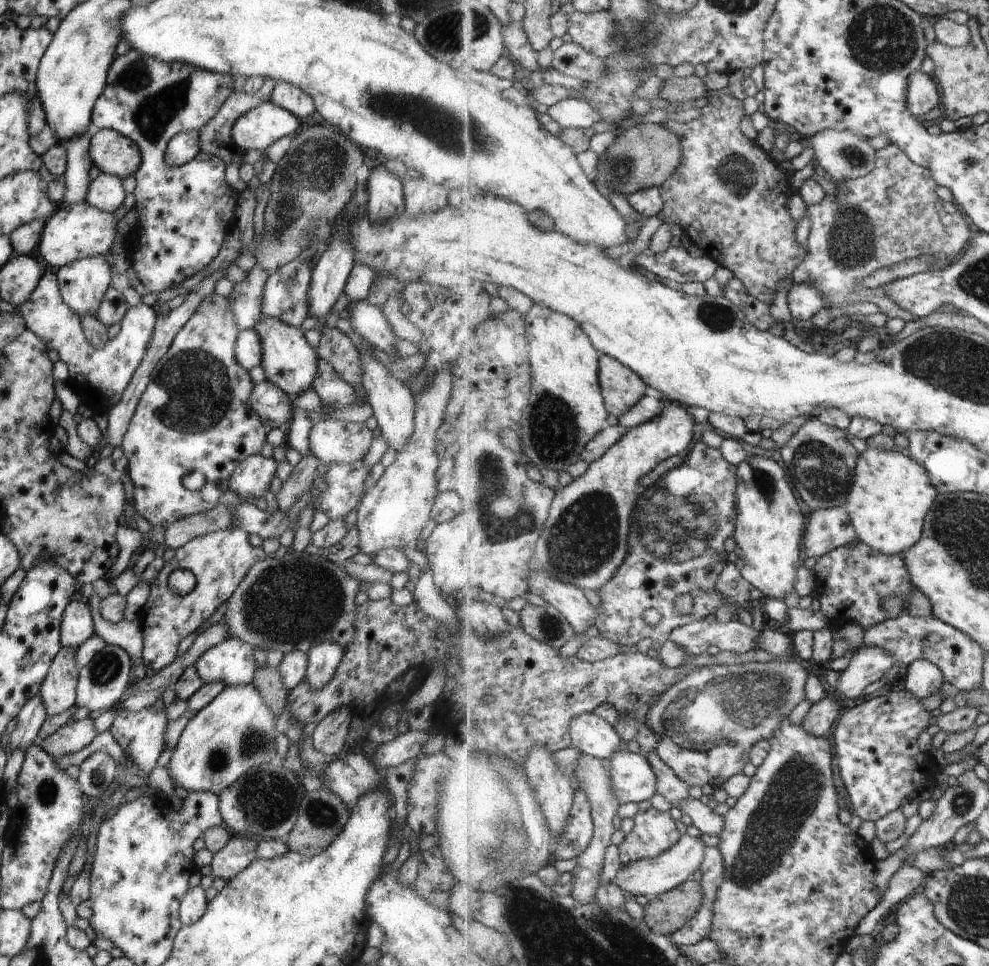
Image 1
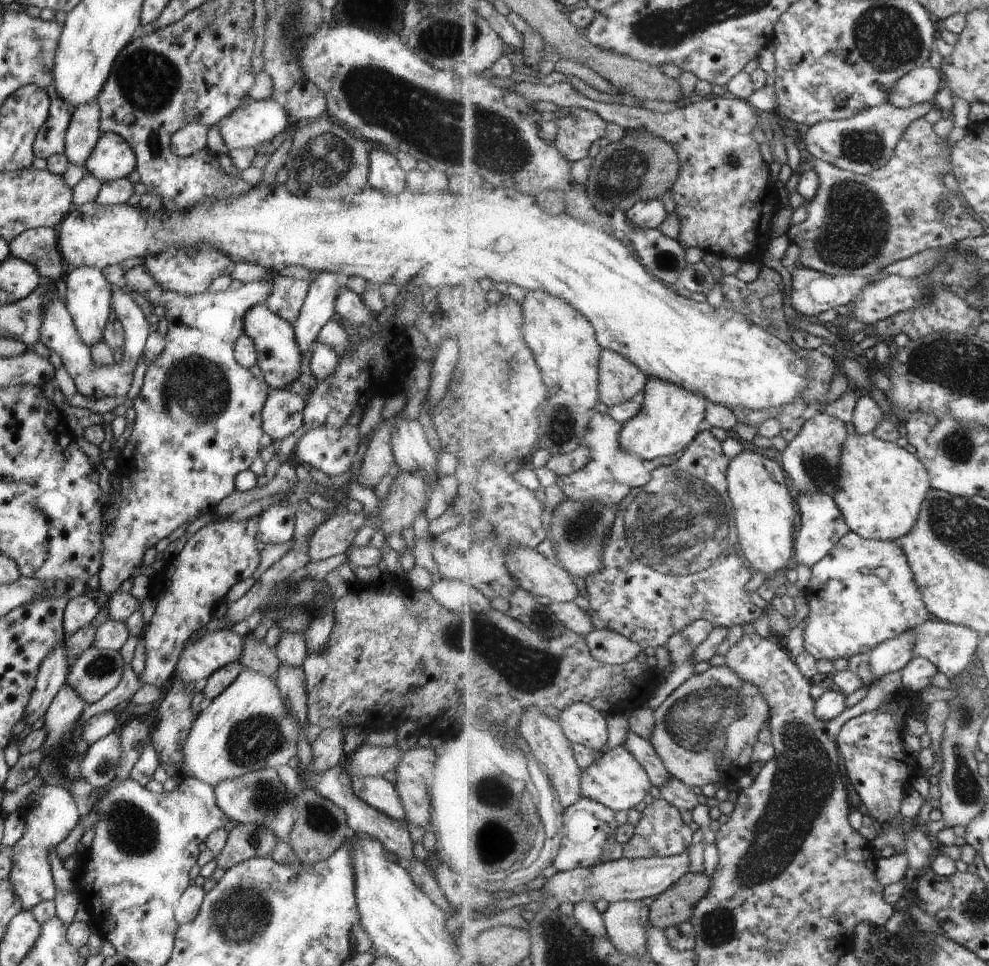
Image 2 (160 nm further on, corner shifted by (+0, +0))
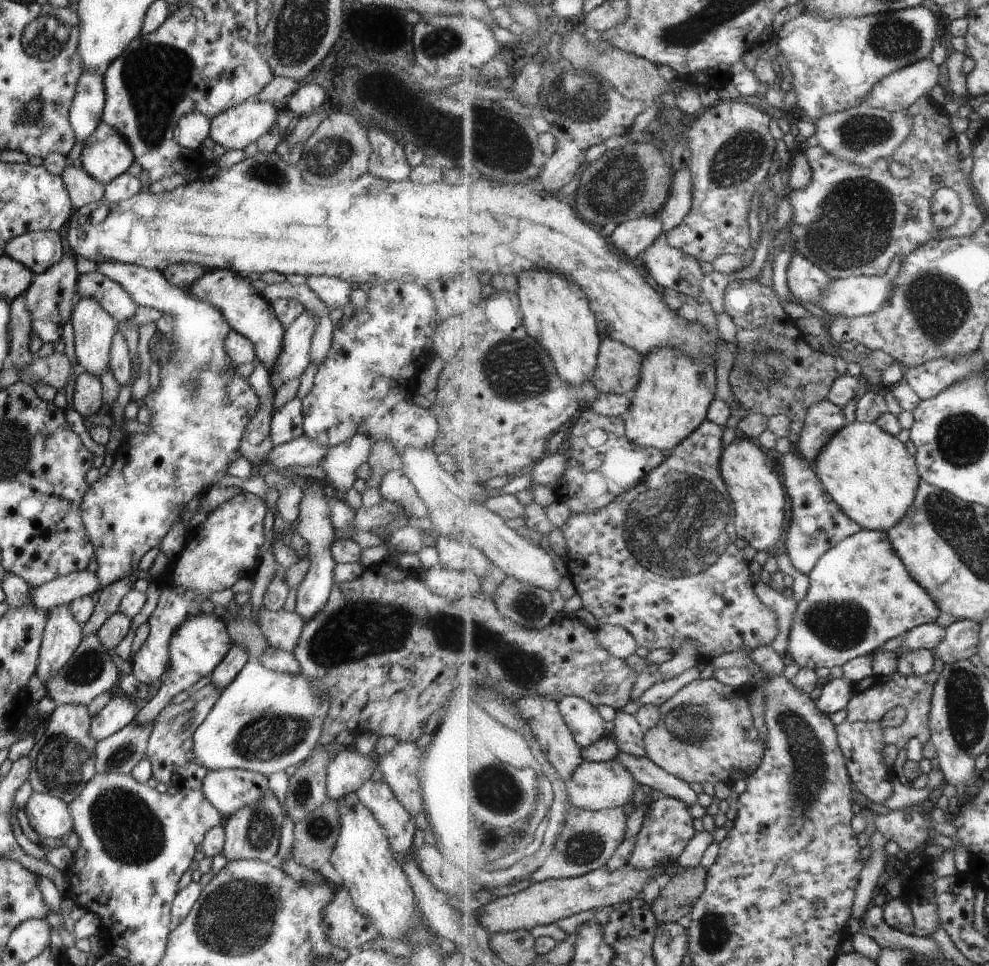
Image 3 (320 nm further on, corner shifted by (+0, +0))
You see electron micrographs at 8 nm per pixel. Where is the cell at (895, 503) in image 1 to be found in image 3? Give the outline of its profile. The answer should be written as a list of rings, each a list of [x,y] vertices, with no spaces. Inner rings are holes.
[[[859,420],[844,426],[824,446],[823,452],[816,458],[815,471],[821,482],[824,482],[829,494],[836,499],[837,504],[853,520],[870,531],[888,531],[899,524],[912,508],[922,479],[916,458],[907,450],[905,443],[885,432],[876,422],[868,423]]]

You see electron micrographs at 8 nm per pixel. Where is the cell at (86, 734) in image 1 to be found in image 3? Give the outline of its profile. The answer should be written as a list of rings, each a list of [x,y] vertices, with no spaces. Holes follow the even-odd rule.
[[[113,692],[105,706],[90,720],[90,736],[95,742],[104,739],[133,721],[137,711],[135,704],[126,695]]]

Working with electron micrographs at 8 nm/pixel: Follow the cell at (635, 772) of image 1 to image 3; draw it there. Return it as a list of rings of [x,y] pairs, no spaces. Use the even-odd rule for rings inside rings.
[[[593,756],[588,761],[580,764],[580,768],[573,773],[567,781],[567,792],[571,797],[571,802],[575,807],[586,811],[602,811],[622,807],[629,802],[633,796],[633,788],[640,785],[629,769],[619,761],[603,761]]]

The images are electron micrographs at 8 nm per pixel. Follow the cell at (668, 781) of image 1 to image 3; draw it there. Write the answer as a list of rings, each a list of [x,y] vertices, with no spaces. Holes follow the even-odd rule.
[[[616,711],[613,731],[613,737],[621,751],[638,757],[647,757],[644,739],[646,731],[634,715],[627,711]]]

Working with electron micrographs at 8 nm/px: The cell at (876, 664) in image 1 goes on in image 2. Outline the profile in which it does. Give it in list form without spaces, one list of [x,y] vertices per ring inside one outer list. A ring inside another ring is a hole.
[[[903,633],[870,650],[870,663],[876,678],[880,680],[888,674],[902,671],[916,657],[915,643],[916,636],[913,633]]]

